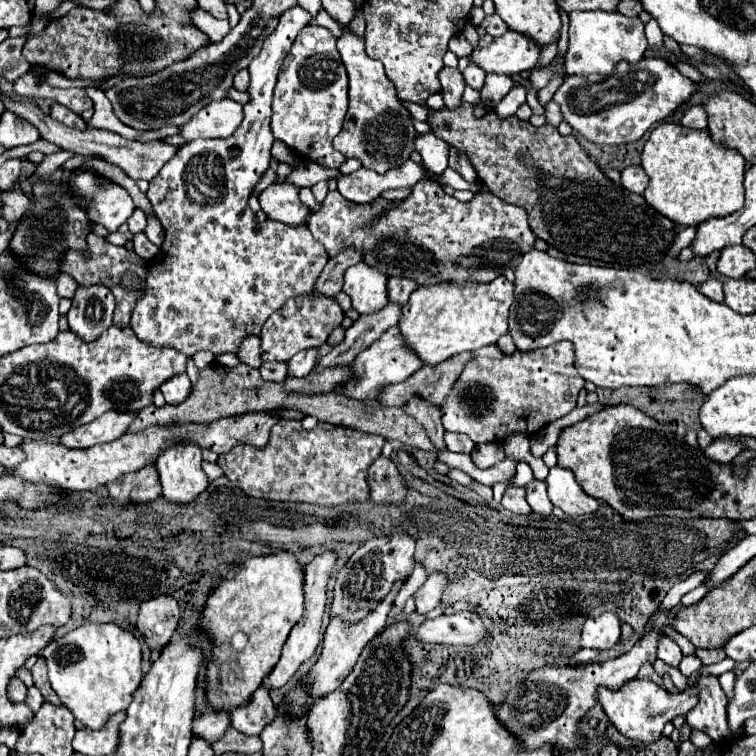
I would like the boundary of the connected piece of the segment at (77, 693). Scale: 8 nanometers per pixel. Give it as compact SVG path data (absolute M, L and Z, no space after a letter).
M83 624L47 644L41 656L47 662L53 692L91 730L103 728L109 716L127 710L143 678L141 642L117 624Z

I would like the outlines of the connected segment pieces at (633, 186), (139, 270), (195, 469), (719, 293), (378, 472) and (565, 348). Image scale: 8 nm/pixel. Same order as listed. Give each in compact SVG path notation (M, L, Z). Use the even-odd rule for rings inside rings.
M627 166L625 170L621 170L621 186L627 188L629 192L641 194L645 190L647 182L649 182L649 178L645 176L641 166Z
M95 234L87 236L87 246L89 246L89 258L81 256L79 252L69 252L63 264L63 272L71 274L79 286L93 286L93 284L107 286L113 292L115 302L117 302L115 304L115 326L127 328L129 316L133 312L133 304L137 296L141 296L141 284L145 284L147 264L135 252L129 252L123 246L113 246L111 242Z
M175 444L167 448L155 466L161 482L161 496L173 504L195 502L209 486L201 464L201 448L195 448L195 444Z
M707 280L701 288L699 288L701 294L705 294L707 298L715 300L715 302L723 302L723 284L719 280Z
M379 456L369 466L367 484L371 490L371 498L377 502L397 502L407 494L407 484L399 476L397 466L385 456Z
M557 342L537 352L517 350L501 360L475 356L465 364L441 406L443 428L445 432L467 434L475 444L505 442L511 434L533 436L575 408L584 384L573 368L573 346L569 342Z

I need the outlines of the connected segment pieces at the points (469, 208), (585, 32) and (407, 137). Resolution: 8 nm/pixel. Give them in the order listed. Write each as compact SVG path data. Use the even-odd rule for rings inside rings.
M421 178L403 202L377 198L361 206L347 202L337 190L329 192L323 208L311 214L307 226L329 256L335 256L341 248L355 246L363 254L365 264L379 268L387 276L411 278L419 286L431 286L443 280L491 282L497 276L513 282L521 256L535 244L525 208L507 204L495 194L477 194L469 202L459 202L427 178ZM385 204L395 204L395 208L377 218L373 228L365 228L365 222L373 220Z
M569 12L569 50L565 56L565 72L573 74L613 74L621 60L637 62L647 50L647 38L639 18L627 18L619 12Z
M343 26L343 36L337 40L337 50L349 76L349 110L343 122L343 130L333 140L333 148L345 158L361 160L363 168L375 170L379 174L385 174L391 168L399 168L409 160L415 138L419 136L413 128L409 110L397 98L397 92L391 80L385 76L383 66L367 56L363 38L351 34L347 26Z

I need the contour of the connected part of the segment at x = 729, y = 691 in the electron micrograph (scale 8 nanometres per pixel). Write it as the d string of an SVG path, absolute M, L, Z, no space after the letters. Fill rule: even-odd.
M725 672L725 674L721 674L721 676L719 676L719 684L721 684L721 688L723 688L725 696L731 700L731 698L733 698L733 684L735 684L735 674L733 674L733 672Z

